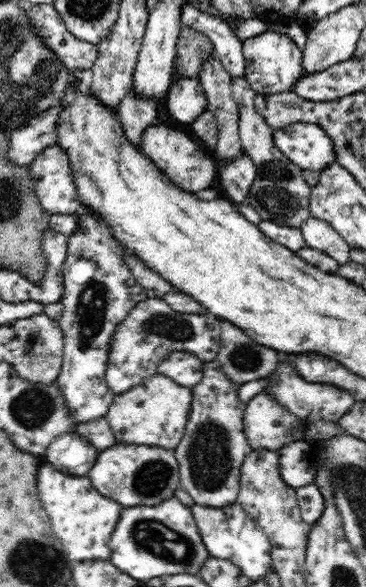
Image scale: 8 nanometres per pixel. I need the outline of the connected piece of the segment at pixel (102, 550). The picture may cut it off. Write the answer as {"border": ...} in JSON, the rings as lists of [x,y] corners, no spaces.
{"border":[[[43,465],[39,469],[37,487],[43,507],[49,515],[53,533],[67,549],[68,559],[78,562],[109,560],[112,555],[110,542],[113,529],[121,520],[124,507],[108,497],[101,496],[87,476],[65,474],[52,465]]]}

